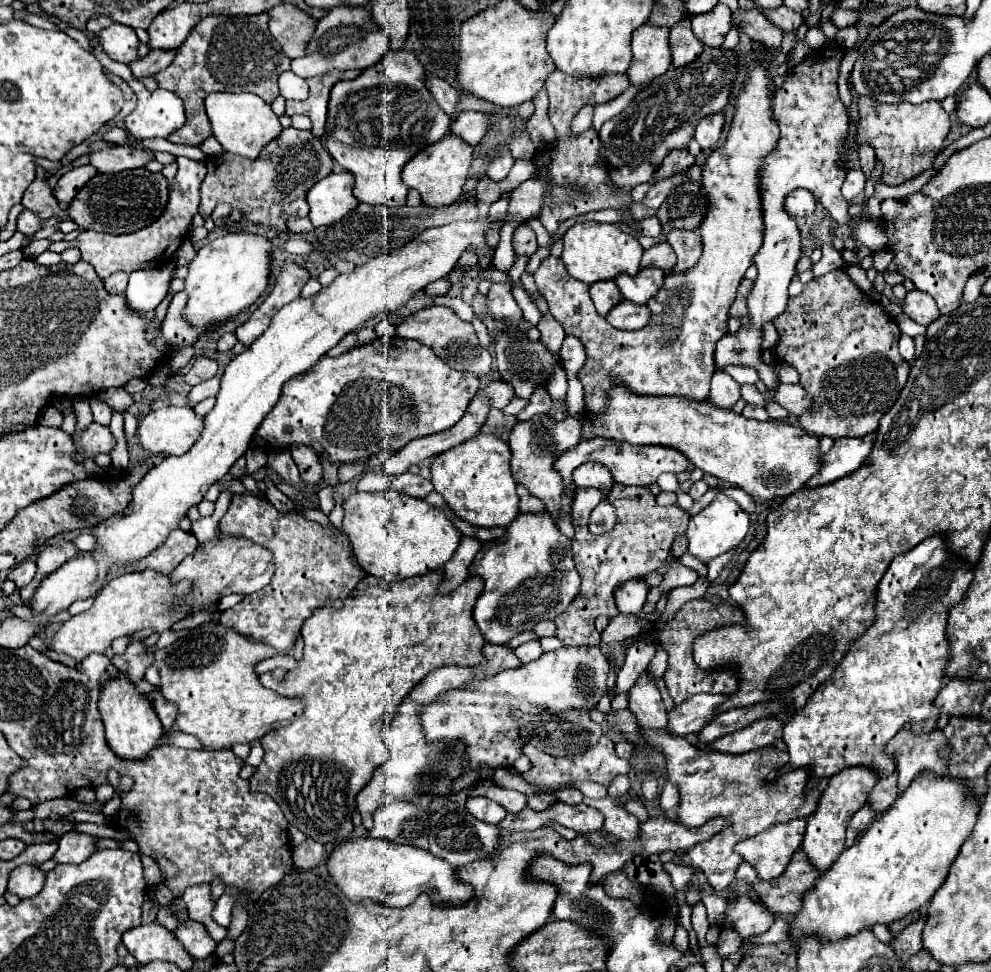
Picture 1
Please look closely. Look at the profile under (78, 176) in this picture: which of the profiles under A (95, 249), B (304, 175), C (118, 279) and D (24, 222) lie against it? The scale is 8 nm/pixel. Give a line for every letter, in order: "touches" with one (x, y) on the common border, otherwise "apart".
A: apart
B: apart
C: apart
D: apart

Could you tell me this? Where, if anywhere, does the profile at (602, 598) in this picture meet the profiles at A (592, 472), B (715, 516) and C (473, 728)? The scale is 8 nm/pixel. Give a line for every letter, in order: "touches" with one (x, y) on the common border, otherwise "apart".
A: touches (598, 488)
B: touches (687, 525)
C: touches (581, 644)

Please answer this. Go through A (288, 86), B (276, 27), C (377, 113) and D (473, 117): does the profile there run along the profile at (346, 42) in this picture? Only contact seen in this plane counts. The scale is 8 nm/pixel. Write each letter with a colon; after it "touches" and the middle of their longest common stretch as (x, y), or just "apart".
A: touches (297, 74)
B: touches (307, 42)
C: touches (376, 62)
D: apart

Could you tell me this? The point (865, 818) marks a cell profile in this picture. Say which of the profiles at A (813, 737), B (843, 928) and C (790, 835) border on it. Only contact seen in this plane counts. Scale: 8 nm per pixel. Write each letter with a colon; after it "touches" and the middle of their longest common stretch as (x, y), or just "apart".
A: apart
B: touches (862, 833)
C: apart

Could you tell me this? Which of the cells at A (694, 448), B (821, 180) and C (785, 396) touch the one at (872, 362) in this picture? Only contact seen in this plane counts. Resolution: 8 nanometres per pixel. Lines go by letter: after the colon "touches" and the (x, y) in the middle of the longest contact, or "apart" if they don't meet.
A: touches (806, 431)
B: touches (782, 312)
C: touches (809, 397)

